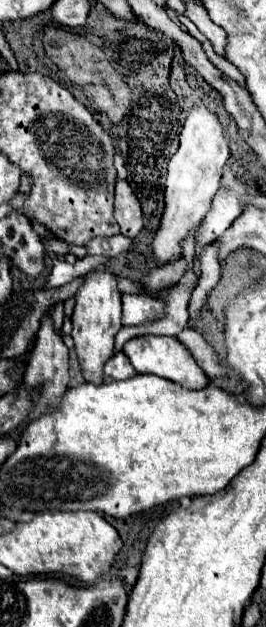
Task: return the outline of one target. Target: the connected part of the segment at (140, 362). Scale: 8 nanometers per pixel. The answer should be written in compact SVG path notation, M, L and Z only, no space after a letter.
M157 335L133 337L125 343L123 353L129 357L129 361L137 373L151 373L151 375L169 379L173 383L179 383L187 389L203 389L209 383L209 377L195 363L189 349L185 349L185 345L181 345L181 341L177 341L177 337L157 337Z

